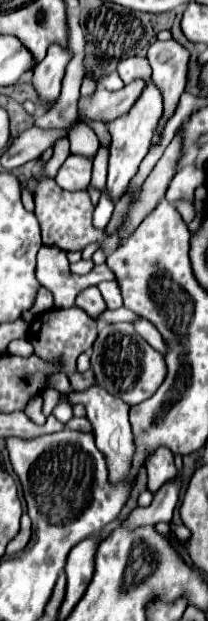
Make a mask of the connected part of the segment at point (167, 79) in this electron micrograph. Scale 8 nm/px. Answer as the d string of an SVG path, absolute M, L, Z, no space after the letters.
M173 39L171 41L155 41L149 47L147 59L153 69L151 81L161 91L163 103L165 103L165 115L161 115L161 127L157 127L157 139L153 139L153 143L151 143L151 149L153 149L161 143L163 129L165 129L167 121L173 117L173 113L179 105L179 99L183 95L185 81L187 81L189 51Z

